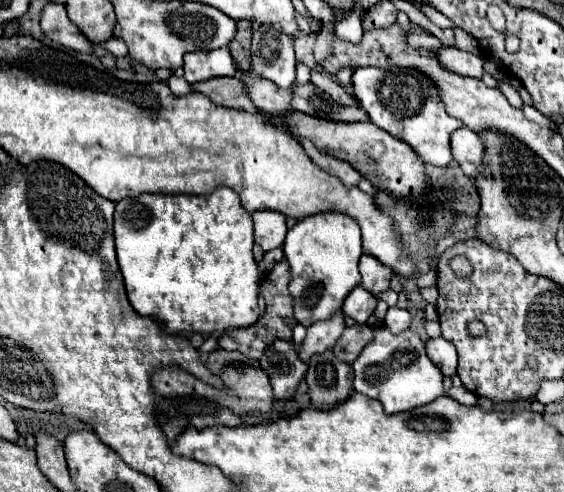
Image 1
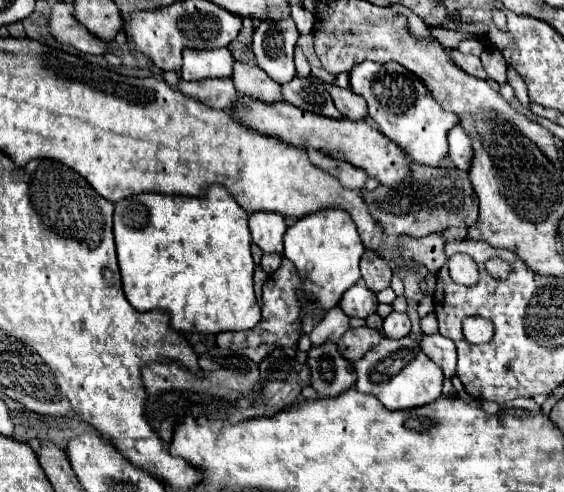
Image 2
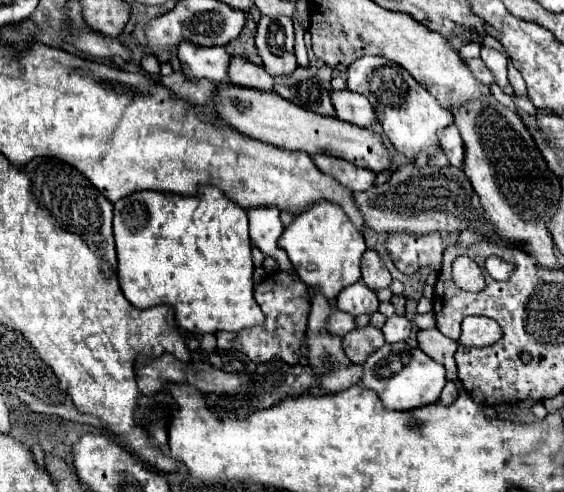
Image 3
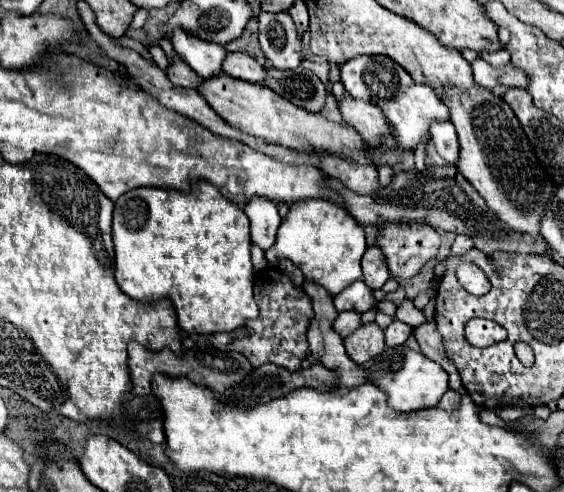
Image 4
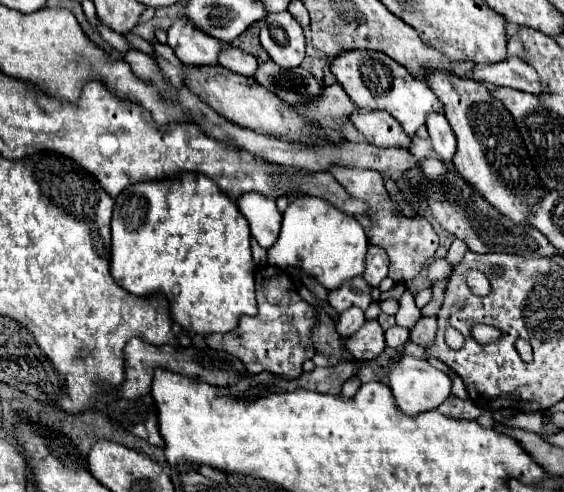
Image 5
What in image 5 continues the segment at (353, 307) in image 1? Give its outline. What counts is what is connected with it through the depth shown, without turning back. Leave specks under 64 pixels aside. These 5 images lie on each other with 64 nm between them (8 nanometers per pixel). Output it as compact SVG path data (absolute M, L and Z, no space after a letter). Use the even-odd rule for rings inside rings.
M356 276L356 278L344 282L340 288L330 290L328 292L328 302L336 312L344 312L352 306L358 306L358 308L366 310L368 304L372 302L370 286L364 282L362 276Z

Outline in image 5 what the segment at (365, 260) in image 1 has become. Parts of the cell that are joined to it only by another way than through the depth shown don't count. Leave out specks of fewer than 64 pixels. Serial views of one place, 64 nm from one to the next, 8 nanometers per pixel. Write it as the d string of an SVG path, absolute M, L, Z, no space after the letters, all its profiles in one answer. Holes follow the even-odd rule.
M370 246L368 256L366 256L366 270L364 270L364 280L370 286L378 286L384 278L388 276L388 254L382 248Z

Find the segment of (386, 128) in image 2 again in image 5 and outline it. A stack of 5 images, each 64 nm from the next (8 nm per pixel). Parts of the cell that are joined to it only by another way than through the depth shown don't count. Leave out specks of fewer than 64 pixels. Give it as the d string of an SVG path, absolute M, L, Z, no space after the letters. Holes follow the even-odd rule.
M346 50L330 62L330 72L336 82L344 88L350 100L364 110L386 110L392 114L408 136L416 136L416 130L426 122L428 112L442 112L440 100L426 86L426 82L414 78L402 64L374 50Z

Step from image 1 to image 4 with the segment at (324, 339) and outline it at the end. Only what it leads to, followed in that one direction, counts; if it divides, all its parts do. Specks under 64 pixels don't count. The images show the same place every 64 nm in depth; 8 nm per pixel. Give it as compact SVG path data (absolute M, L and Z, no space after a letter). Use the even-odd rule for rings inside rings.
M346 310L346 312L340 312L338 314L338 318L336 318L336 322L334 322L334 330L342 336L342 338L346 338L346 336L350 336L356 328L360 328L360 312L350 312L350 310Z

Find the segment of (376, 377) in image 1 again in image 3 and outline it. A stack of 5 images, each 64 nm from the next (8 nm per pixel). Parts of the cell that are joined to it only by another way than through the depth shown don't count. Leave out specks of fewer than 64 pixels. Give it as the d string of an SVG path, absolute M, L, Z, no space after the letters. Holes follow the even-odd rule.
M406 342L384 344L362 366L364 380L360 384L378 392L388 410L414 410L426 404L434 404L438 402L440 392L446 384L444 366L436 360L430 360L420 348L412 348Z

